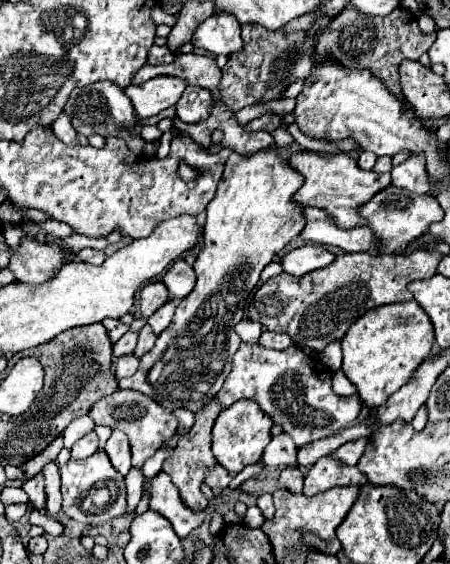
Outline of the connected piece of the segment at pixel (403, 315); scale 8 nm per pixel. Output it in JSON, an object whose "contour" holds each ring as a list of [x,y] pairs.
{"contour":[[[411,302],[377,306],[365,312],[341,340],[343,346],[343,374],[355,384],[361,404],[377,408],[381,402],[397,392],[413,374],[413,370],[431,354],[433,346],[433,324],[421,306]]]}

